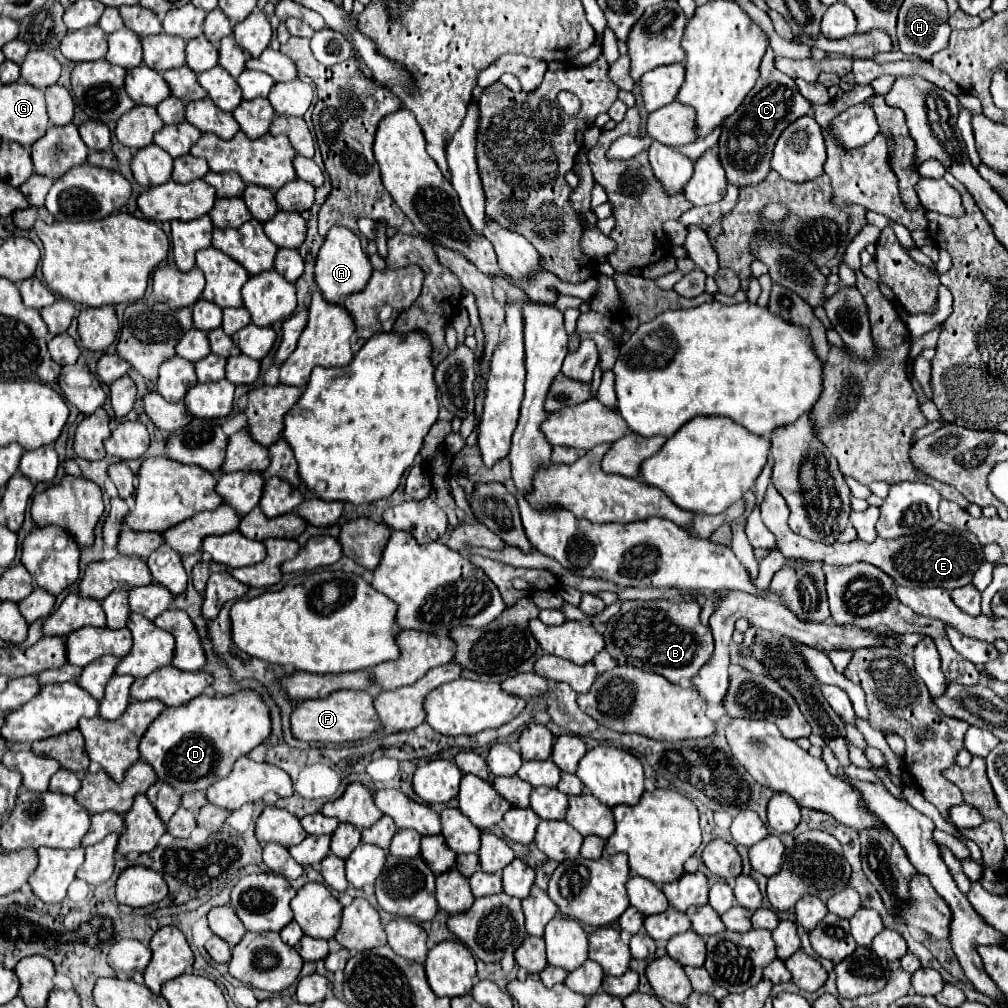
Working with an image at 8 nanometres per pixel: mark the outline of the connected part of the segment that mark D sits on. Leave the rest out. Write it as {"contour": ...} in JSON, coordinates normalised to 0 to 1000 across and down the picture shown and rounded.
{"contour":[[[236,686],[228,691],[198,689],[183,697],[183,701],[171,701],[171,705],[161,705],[161,709],[157,709],[157,713],[141,729],[137,743],[139,743],[139,753],[153,763],[155,771],[161,777],[167,777],[177,787],[188,787],[188,785],[204,785],[210,777],[214,777],[214,773],[220,773],[222,769],[226,769],[234,753],[246,749],[266,729],[268,729],[266,701],[260,697],[260,693],[252,686]]]}

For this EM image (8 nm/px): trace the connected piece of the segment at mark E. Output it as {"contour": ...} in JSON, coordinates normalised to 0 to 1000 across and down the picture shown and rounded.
{"contour":[[[762,481],[758,497],[754,501],[756,517],[758,521],[770,531],[770,545],[782,553],[782,555],[798,555],[798,557],[815,557],[825,561],[845,561],[851,557],[863,559],[867,563],[873,563],[879,570],[883,570],[889,578],[897,582],[937,582],[940,586],[956,582],[962,578],[964,570],[968,568],[968,563],[972,557],[976,557],[974,541],[964,529],[948,527],[946,523],[940,523],[938,519],[929,519],[921,527],[913,531],[901,531],[897,535],[873,535],[869,533],[867,539],[857,539],[853,535],[843,539],[813,539],[804,537],[800,533],[794,533],[784,527],[780,515],[782,515],[782,501],[778,493],[770,487],[768,481]]]}

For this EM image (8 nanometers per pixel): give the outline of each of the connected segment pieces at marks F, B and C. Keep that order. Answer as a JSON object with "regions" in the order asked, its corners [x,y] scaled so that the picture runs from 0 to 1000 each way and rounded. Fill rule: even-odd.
{"regions":[[[[331,686],[319,693],[298,695],[288,709],[290,729],[298,735],[317,735],[317,737],[347,737],[367,731],[377,721],[369,691],[363,686]]],[[[619,596],[615,608],[601,618],[601,646],[615,660],[653,668],[667,678],[687,674],[708,646],[704,622],[694,616],[694,606],[690,596]]],[[[760,49],[754,64],[754,76],[738,102],[718,120],[712,138],[712,156],[724,184],[750,184],[764,172],[766,148],[774,132],[792,116],[804,110],[804,102],[794,94],[788,78],[768,66],[768,51]]]]}

